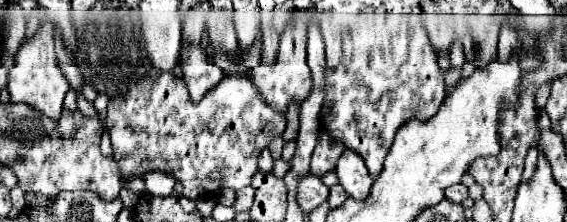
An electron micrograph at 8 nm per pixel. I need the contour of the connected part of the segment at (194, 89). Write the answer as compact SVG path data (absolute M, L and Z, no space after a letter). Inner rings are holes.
M189 45L185 55L181 55L183 79L187 83L191 99L199 101L211 87L215 87L225 75L223 71L207 57L207 53L197 51L195 45Z

